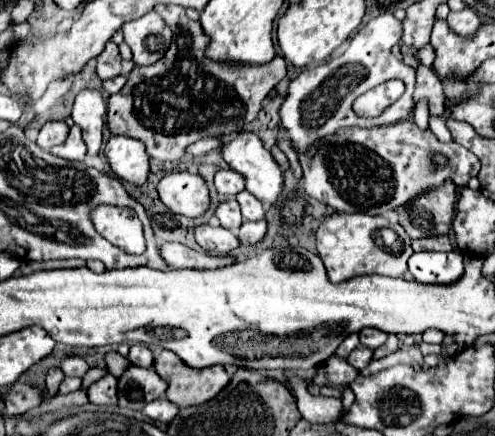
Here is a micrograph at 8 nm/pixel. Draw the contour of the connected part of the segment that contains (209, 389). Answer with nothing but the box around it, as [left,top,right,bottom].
[153,351,229,407]

